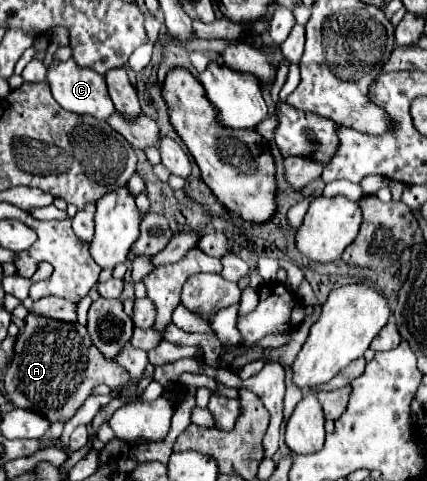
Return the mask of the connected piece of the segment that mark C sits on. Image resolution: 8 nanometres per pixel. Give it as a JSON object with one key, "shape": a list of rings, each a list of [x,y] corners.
{"shape":[[[54,60],[52,66],[48,68],[46,82],[54,90],[52,96],[58,100],[58,104],[64,110],[70,110],[76,114],[90,114],[98,120],[108,120],[110,114],[114,114],[114,104],[110,102],[110,94],[106,90],[104,76],[100,76],[98,72],[88,70],[88,68],[80,68],[74,60],[68,60],[68,62],[56,62]]]}

